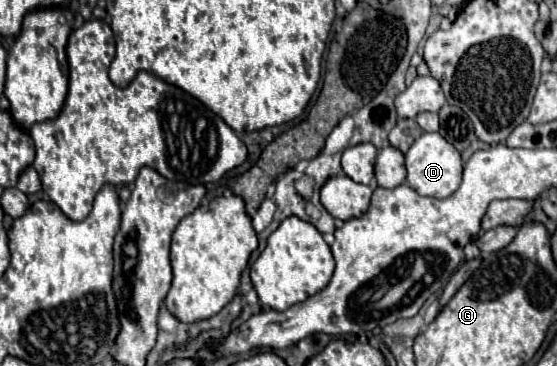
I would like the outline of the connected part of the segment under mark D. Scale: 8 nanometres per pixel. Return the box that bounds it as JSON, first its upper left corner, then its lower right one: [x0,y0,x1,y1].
[405,132,463,198]

